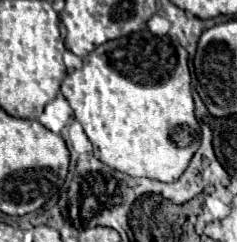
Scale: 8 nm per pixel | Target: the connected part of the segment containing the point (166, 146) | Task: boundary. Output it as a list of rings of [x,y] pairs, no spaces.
[[[148,29],[98,45],[84,57],[84,65],[62,81],[62,95],[92,141],[94,157],[126,175],[172,183],[184,173],[192,155],[200,147],[202,133],[194,117],[188,53],[182,45],[174,45],[168,37],[156,37]]]

